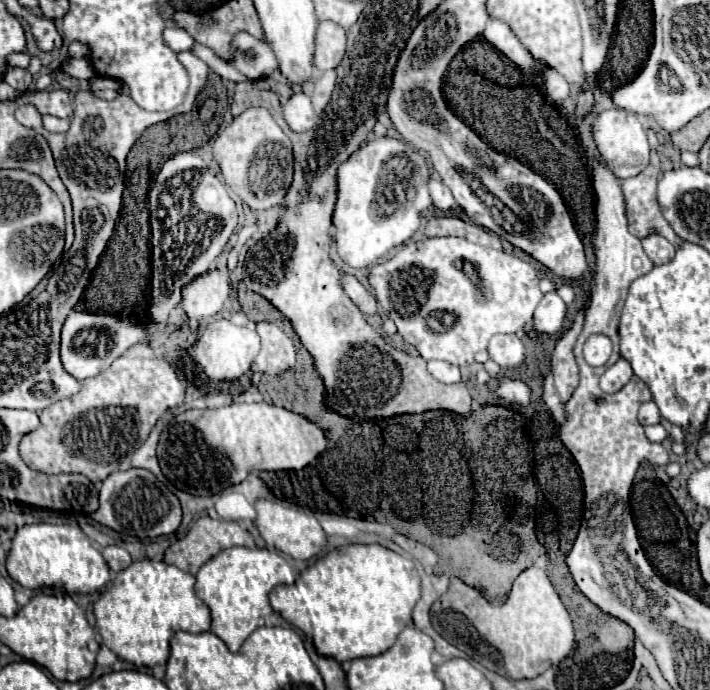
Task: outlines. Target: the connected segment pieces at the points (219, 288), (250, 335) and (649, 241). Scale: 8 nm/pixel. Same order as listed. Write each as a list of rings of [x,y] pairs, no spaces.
[[[213,270],[195,278],[183,288],[181,308],[191,328],[197,328],[211,316],[215,316],[229,296],[229,276],[225,270]]]
[[[215,320],[211,322],[203,334],[197,338],[193,350],[191,350],[191,358],[203,368],[203,372],[209,376],[209,378],[215,378],[215,380],[235,380],[239,376],[243,376],[249,368],[251,368],[251,362],[253,358],[257,356],[259,352],[259,334],[251,328],[241,328],[241,326],[235,326],[233,322],[229,320]]]
[[[647,236],[641,240],[641,244],[643,244],[645,254],[653,262],[653,266],[667,264],[675,256],[675,246],[669,240],[665,240],[663,236]]]

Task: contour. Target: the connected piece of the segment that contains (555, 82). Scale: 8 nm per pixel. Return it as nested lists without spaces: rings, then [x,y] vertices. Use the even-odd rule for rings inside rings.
[[[545,70],[543,72],[543,82],[545,82],[547,92],[555,100],[555,104],[561,104],[565,98],[569,98],[571,86],[569,86],[569,82],[557,70]]]

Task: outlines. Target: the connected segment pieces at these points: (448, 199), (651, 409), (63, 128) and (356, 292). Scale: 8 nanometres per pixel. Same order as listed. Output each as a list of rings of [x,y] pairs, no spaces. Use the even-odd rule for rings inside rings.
[[[437,178],[437,180],[429,180],[429,192],[433,198],[435,208],[439,210],[449,210],[455,206],[455,198],[451,194],[451,190]]]
[[[653,400],[641,404],[641,408],[639,408],[639,422],[643,426],[659,424],[659,420],[661,420],[661,414],[659,414],[659,408],[657,408],[657,404]]]
[[[43,116],[43,126],[49,132],[67,132],[69,120],[67,118],[57,118],[57,116]]]
[[[343,274],[341,284],[343,284],[345,294],[357,304],[357,308],[359,308],[365,316],[371,316],[371,314],[377,312],[377,300],[375,300],[373,292],[367,290],[355,276],[351,276],[351,274]]]

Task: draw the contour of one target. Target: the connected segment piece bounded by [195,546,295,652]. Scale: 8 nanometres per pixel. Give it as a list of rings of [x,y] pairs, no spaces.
[[[235,546],[221,550],[213,556],[195,576],[195,594],[209,606],[211,610],[211,632],[215,632],[231,652],[237,652],[247,636],[263,626],[265,616],[269,616],[271,604],[267,594],[277,584],[293,584],[295,572],[289,562],[277,552],[269,552],[267,548],[245,548]]]

